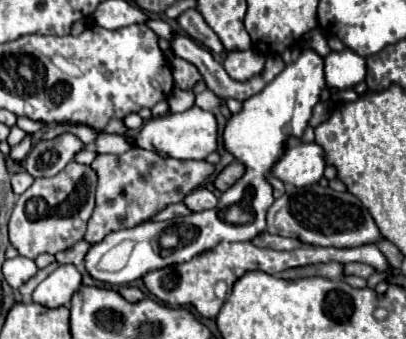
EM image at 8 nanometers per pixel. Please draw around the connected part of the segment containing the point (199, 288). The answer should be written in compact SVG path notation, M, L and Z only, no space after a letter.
M221 242L217 244L213 250L207 250L195 258L191 258L185 264L175 264L175 266L165 266L159 270L151 270L143 276L143 282L147 286L147 290L157 296L159 300L167 302L169 306L187 306L193 304L197 308L197 312L205 318L213 318L219 314L223 300L219 300L213 292L215 284L219 280L227 282L227 286L233 286L237 278L241 278L245 272L249 270L263 270L267 274L277 274L283 272L287 268L295 268L295 266L307 266L307 264L317 264L317 262L341 262L341 264L349 264L349 262L365 262L371 264L377 272L387 270L389 262L385 260L385 256L379 252L379 248L375 244L367 244L367 246L355 246L351 250L339 250L339 248L321 248L321 246L303 246L291 252L277 252L271 248L257 248L251 242Z

